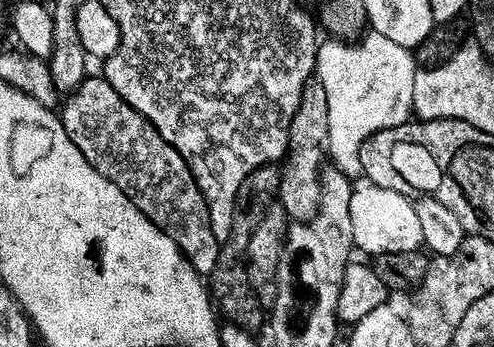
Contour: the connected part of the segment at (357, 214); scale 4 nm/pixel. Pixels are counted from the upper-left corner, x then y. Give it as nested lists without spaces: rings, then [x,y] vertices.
[[[370,179],[356,184],[351,194],[351,219],[354,220],[354,239],[358,250],[377,256],[385,252],[418,251],[424,246],[421,219],[417,215],[416,204],[408,197],[402,191],[379,187]]]

